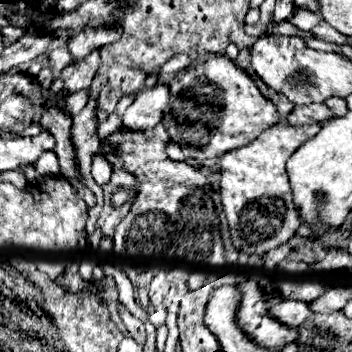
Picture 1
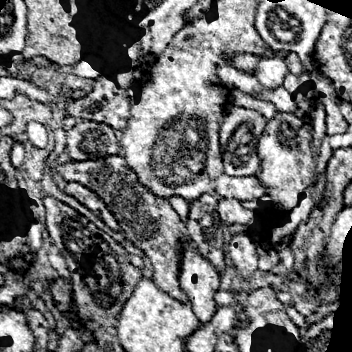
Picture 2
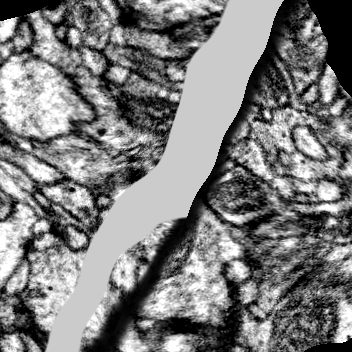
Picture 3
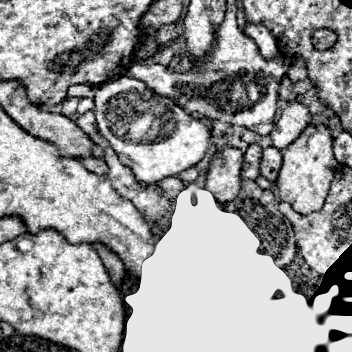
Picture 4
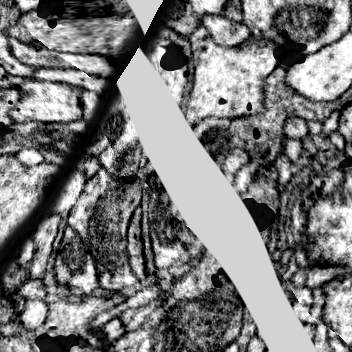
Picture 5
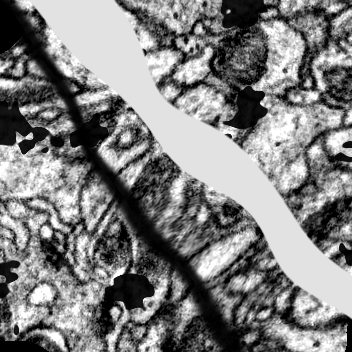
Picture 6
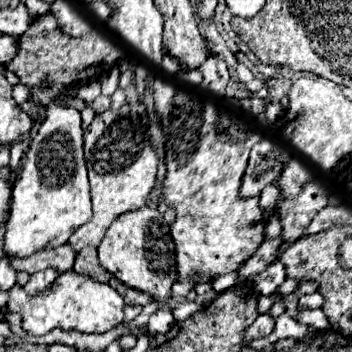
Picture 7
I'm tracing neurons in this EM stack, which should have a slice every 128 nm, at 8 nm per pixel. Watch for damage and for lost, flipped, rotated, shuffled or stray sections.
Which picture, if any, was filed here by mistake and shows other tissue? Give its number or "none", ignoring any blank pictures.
4

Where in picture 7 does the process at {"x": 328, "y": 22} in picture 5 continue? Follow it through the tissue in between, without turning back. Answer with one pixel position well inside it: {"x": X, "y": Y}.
{"x": 75, "y": 302}

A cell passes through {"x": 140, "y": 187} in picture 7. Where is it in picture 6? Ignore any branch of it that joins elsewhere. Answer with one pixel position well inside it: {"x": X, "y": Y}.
{"x": 271, "y": 161}

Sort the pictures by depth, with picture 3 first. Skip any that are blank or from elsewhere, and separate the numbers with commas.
3, 2, 5, 6, 1, 7

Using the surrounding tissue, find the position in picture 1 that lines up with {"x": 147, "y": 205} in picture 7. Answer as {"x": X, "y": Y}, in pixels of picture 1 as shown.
{"x": 209, "y": 170}

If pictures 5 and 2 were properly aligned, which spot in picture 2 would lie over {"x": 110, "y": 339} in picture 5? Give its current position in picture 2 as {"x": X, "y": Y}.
{"x": 8, "y": 130}

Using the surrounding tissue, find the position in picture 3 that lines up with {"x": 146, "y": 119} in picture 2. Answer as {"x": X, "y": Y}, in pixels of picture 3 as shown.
{"x": 203, "y": 248}

